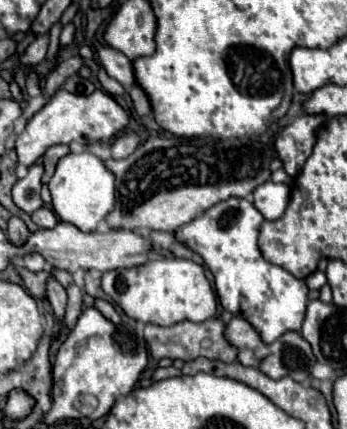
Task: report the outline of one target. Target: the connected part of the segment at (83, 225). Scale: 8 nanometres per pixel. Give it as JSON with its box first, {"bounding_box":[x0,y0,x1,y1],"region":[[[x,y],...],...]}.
{"bounding_box":[49,154,115,232],"region":[[[67,154],[59,160],[57,170],[49,182],[49,190],[53,196],[53,210],[55,214],[73,226],[77,226],[81,232],[93,232],[115,204],[115,194],[113,194],[113,174],[103,166],[103,162],[89,154]]]}

